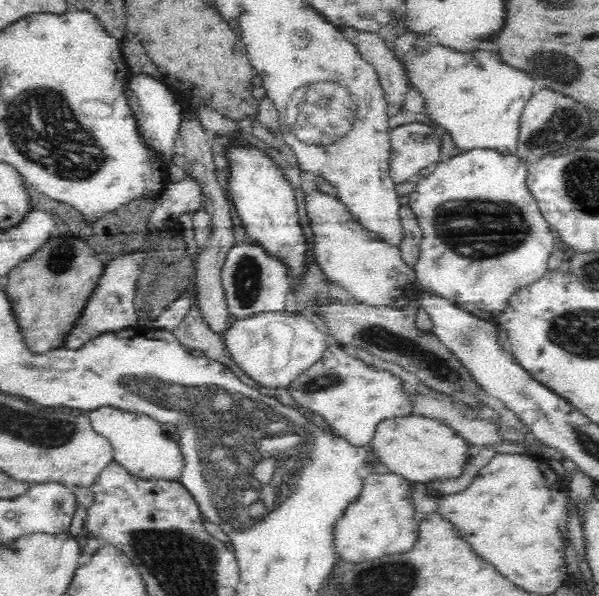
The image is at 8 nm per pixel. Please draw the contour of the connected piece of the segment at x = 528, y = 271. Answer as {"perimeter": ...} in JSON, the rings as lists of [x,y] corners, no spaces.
{"perimeter":[[[476,148],[476,150],[470,150],[470,152],[461,152],[460,156],[454,156],[449,161],[439,161],[434,165],[430,176],[417,177],[415,180],[417,181],[417,186],[414,192],[408,196],[410,198],[409,208],[414,212],[422,231],[421,255],[415,268],[418,284],[422,286],[422,290],[450,300],[456,307],[472,313],[478,318],[494,322],[505,311],[512,295],[515,295],[521,288],[538,282],[544,277],[544,274],[547,274],[548,258],[550,258],[552,248],[554,248],[554,236],[550,232],[550,226],[542,218],[539,206],[532,193],[528,192],[528,186],[526,186],[526,164],[518,156],[510,156],[510,154],[504,156],[504,154],[500,154],[500,152],[492,150],[492,148]]]}

